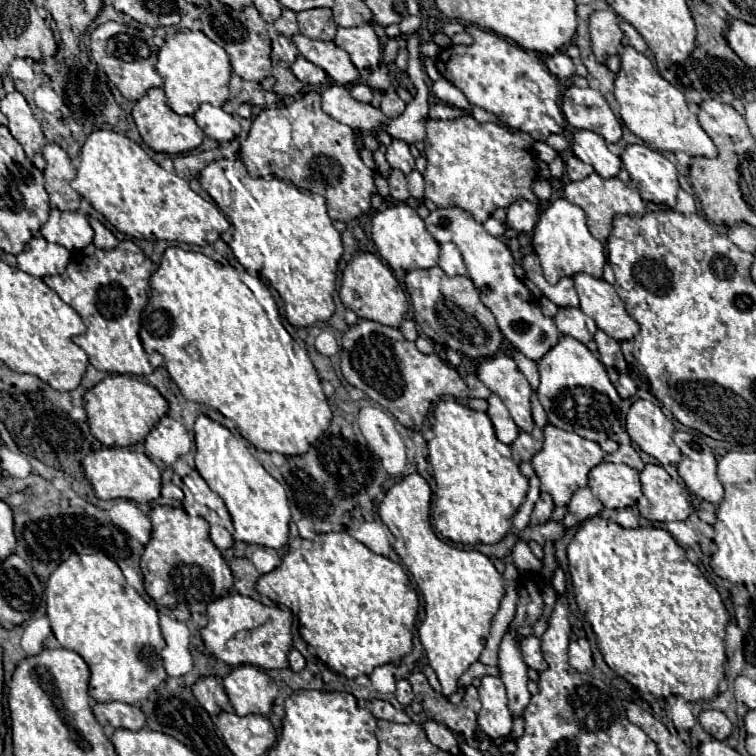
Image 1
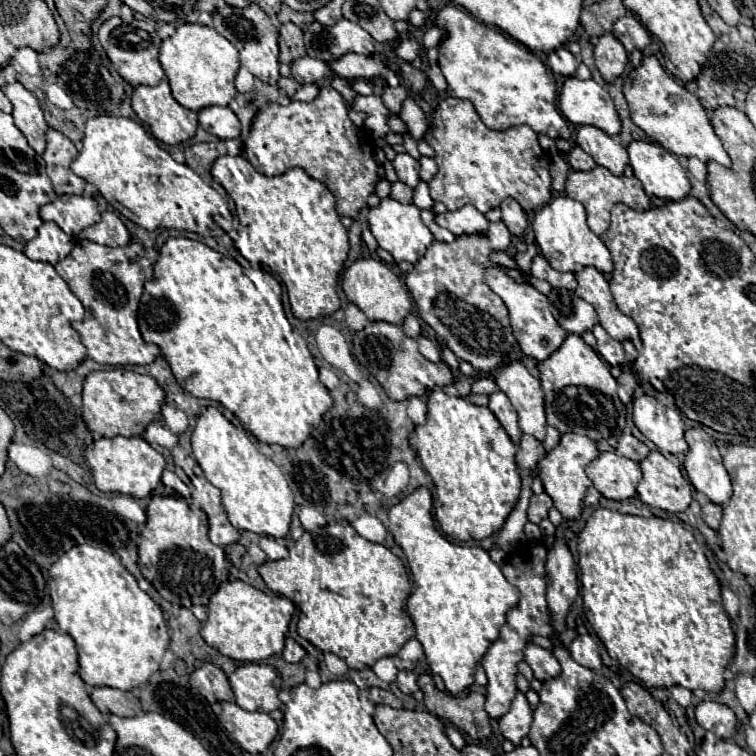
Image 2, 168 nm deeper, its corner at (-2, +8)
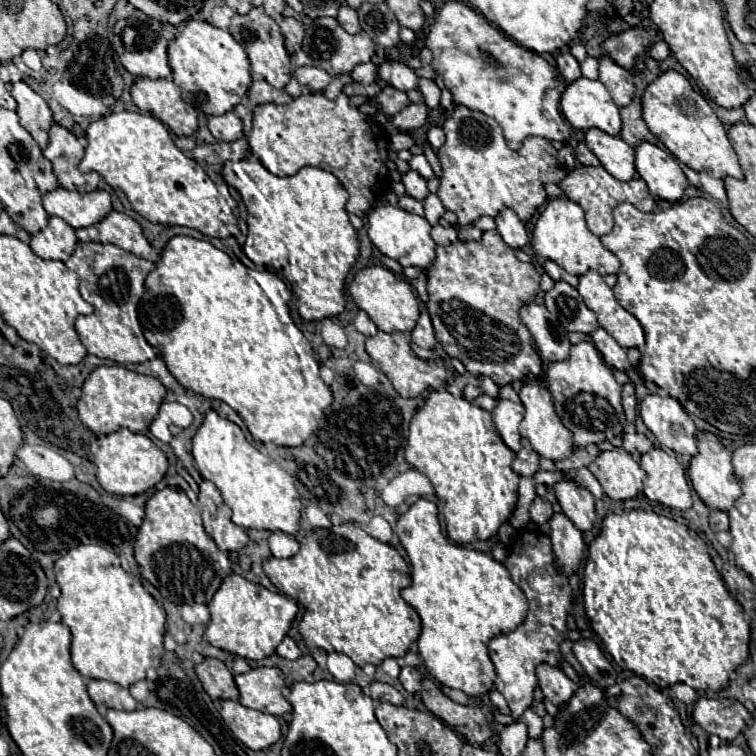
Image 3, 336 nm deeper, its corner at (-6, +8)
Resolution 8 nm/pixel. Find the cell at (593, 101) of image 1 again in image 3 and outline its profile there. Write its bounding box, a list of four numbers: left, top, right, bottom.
[560,77,622,135]

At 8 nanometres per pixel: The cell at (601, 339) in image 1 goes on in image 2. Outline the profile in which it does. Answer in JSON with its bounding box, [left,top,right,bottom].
[592,323,624,365]

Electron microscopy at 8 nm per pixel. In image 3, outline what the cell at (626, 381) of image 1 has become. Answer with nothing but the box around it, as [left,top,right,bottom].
[622,383,636,421]

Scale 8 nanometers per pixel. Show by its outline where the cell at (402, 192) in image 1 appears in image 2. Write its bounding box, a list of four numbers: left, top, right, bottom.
[390,181,412,203]

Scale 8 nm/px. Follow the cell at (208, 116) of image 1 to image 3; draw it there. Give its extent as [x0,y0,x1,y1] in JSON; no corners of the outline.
[208,113,242,141]

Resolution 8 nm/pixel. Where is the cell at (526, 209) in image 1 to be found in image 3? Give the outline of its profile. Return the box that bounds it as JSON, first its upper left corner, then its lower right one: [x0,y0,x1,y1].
[496,209,528,249]

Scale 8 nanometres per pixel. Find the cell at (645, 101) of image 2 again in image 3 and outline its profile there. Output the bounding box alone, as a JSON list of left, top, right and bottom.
[642,69,742,179]

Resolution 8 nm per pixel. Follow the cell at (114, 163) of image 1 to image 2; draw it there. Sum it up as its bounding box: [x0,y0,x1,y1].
[72,115,232,237]

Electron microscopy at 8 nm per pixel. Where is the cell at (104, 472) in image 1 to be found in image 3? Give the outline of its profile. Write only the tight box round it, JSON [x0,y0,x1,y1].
[94,429,168,495]

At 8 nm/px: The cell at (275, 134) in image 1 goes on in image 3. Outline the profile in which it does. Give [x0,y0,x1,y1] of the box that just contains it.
[247,93,390,217]

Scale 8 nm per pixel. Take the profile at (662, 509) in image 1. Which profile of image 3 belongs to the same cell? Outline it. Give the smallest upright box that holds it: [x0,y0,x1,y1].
[640,449,692,509]

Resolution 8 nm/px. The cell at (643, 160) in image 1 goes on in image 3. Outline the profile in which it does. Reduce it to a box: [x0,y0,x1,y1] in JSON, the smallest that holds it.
[636,143,688,201]

